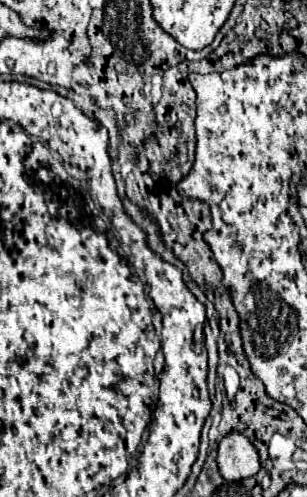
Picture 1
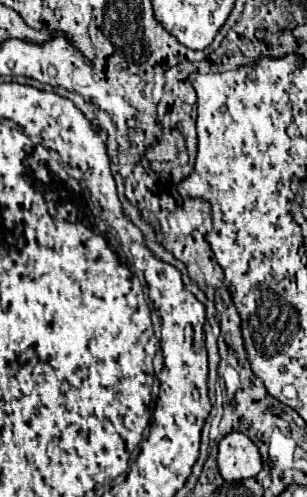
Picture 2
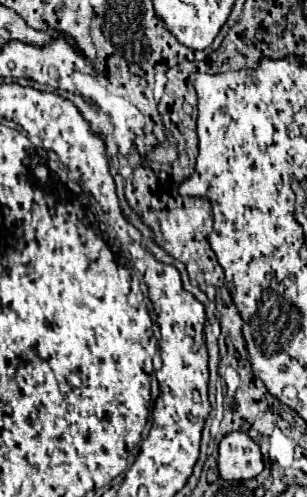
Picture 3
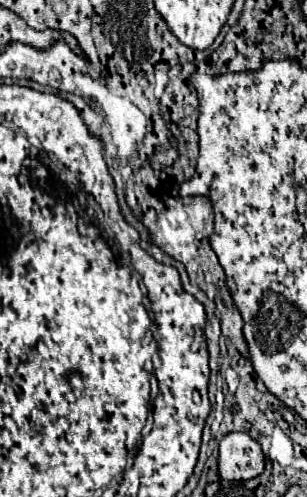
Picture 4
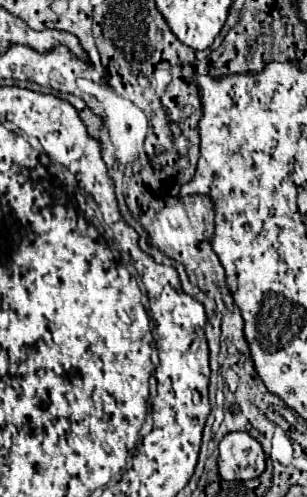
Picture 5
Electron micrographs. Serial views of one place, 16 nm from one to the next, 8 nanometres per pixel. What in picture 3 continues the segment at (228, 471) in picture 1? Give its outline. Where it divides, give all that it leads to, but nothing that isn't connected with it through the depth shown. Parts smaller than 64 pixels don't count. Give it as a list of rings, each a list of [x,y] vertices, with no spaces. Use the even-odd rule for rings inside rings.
[[[230,432],[220,440],[218,471],[226,481],[242,481],[264,470],[260,446],[244,432]]]

